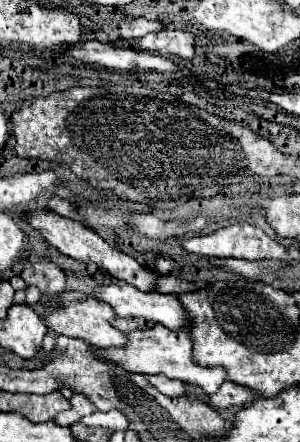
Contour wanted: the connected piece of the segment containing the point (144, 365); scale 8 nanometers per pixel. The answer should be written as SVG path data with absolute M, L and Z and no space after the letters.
M154 325L148 331L132 331L128 335L128 343L124 349L116 349L116 347L114 349L102 349L102 351L96 349L96 357L114 361L114 363L122 365L126 371L148 373L148 375L166 375L170 379L200 385L208 395L214 395L220 389L220 385L226 381L226 369L206 367L206 365L198 365L194 361L192 341L190 341L188 331L170 331L164 325Z

